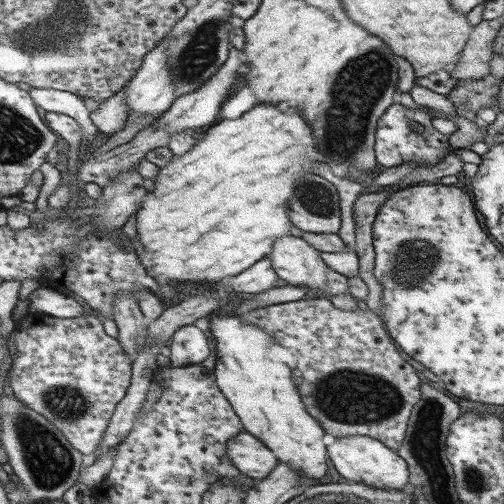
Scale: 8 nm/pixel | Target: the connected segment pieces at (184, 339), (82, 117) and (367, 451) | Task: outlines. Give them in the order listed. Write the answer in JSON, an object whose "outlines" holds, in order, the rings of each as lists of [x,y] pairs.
{"outlines":[[[[195,325],[183,326],[174,335],[170,346],[172,366],[200,365],[212,354],[208,334]]],[[[33,88],[32,96],[36,104],[49,112],[59,112],[73,116],[82,124],[85,131],[82,142],[82,152],[90,145],[90,140],[100,134],[100,129],[96,126],[92,118],[92,111],[88,110],[84,97],[68,92],[67,90],[58,90],[55,88]]],[[[360,435],[336,436],[329,446],[329,453],[332,454],[332,460],[340,474],[350,480],[387,489],[410,486],[411,472],[407,461],[379,439]]]]}

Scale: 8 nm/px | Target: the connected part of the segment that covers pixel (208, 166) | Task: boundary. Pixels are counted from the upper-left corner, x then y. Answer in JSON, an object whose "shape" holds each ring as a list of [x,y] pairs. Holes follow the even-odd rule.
{"shape":[[[258,106],[254,110],[250,110],[248,114],[244,114],[242,118],[238,120],[220,120],[216,126],[210,128],[203,139],[200,139],[200,144],[196,143],[194,149],[190,150],[188,154],[184,156],[175,155],[172,162],[161,168],[160,176],[158,176],[156,182],[156,190],[152,190],[144,202],[144,208],[138,212],[138,234],[142,236],[142,242],[144,246],[148,244],[148,256],[152,254],[154,256],[154,266],[156,266],[156,272],[166,276],[168,280],[176,280],[176,282],[184,282],[184,284],[214,284],[214,282],[220,282],[220,278],[228,278],[228,276],[238,276],[242,274],[244,270],[248,270],[256,263],[264,260],[264,258],[270,256],[274,251],[275,243],[284,236],[290,236],[293,230],[294,224],[290,220],[290,214],[288,214],[288,208],[290,208],[290,198],[294,196],[296,192],[296,182],[308,174],[308,170],[312,168],[312,162],[318,160],[318,162],[326,162],[328,158],[318,150],[318,142],[312,134],[312,128],[308,126],[306,118],[302,114],[292,114],[290,110],[282,110],[282,106]],[[184,254],[192,254],[192,256],[198,256],[198,254],[208,254],[208,258],[192,258],[192,256],[184,256]]]}

